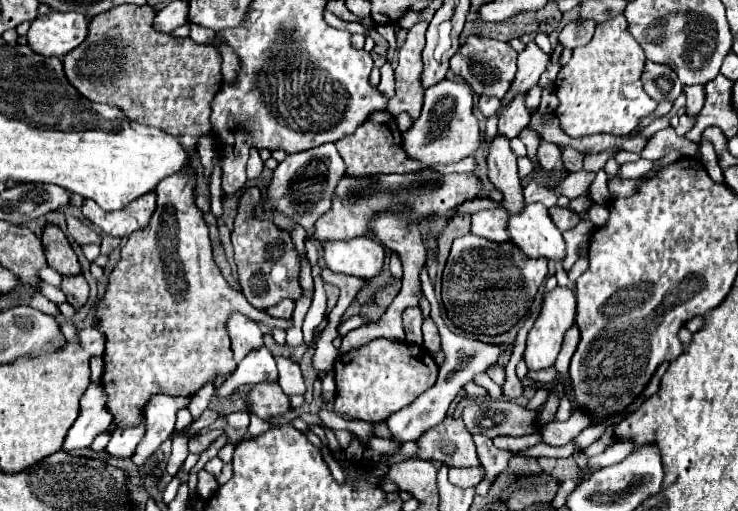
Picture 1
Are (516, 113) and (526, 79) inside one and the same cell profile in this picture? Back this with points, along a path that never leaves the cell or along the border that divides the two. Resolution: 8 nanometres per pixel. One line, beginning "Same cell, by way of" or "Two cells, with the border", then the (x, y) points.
Two cells, with the border (499, 117), (502, 117), (502, 113), (506, 111), (507, 106), (510, 106), (510, 103), (514, 101), (516, 97), (525, 96)

